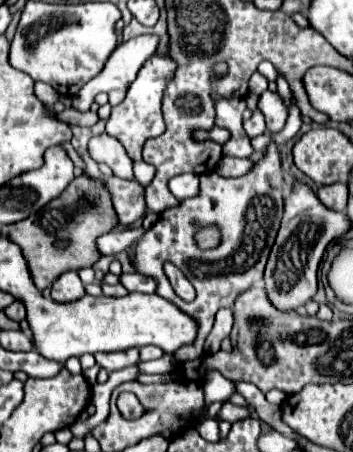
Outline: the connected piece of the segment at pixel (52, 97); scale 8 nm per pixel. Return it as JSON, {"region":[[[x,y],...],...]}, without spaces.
{"region":[[[34,83],[34,91],[36,91],[36,97],[48,107],[52,107],[58,101],[58,93],[48,83]]]}

